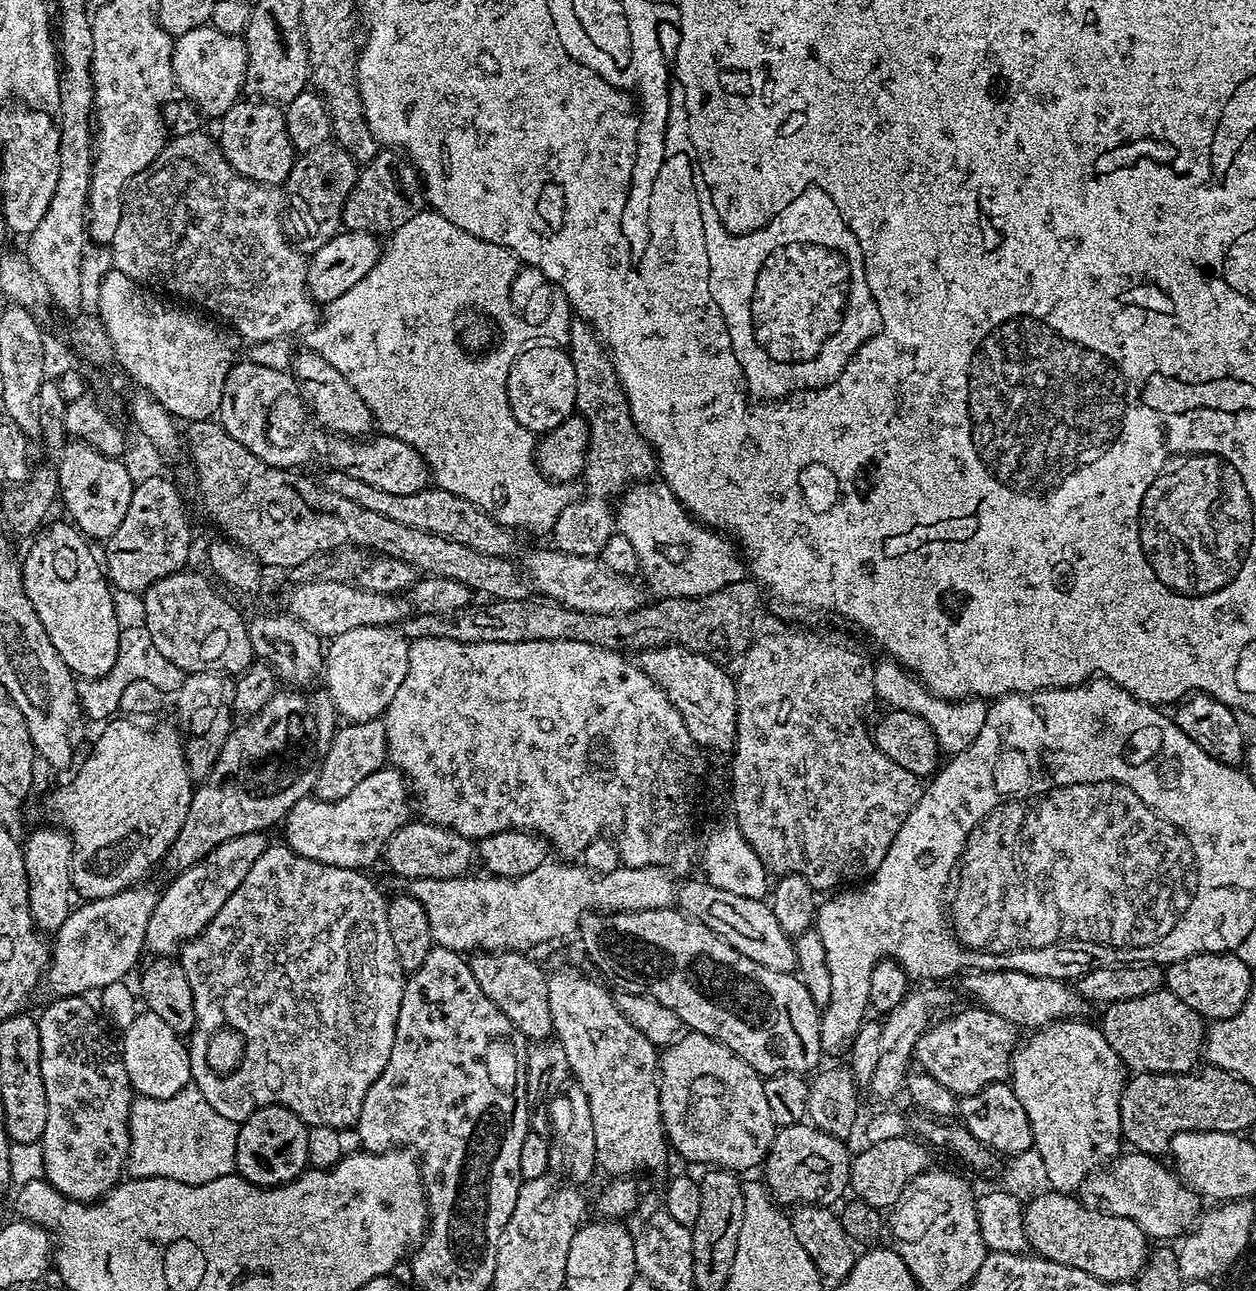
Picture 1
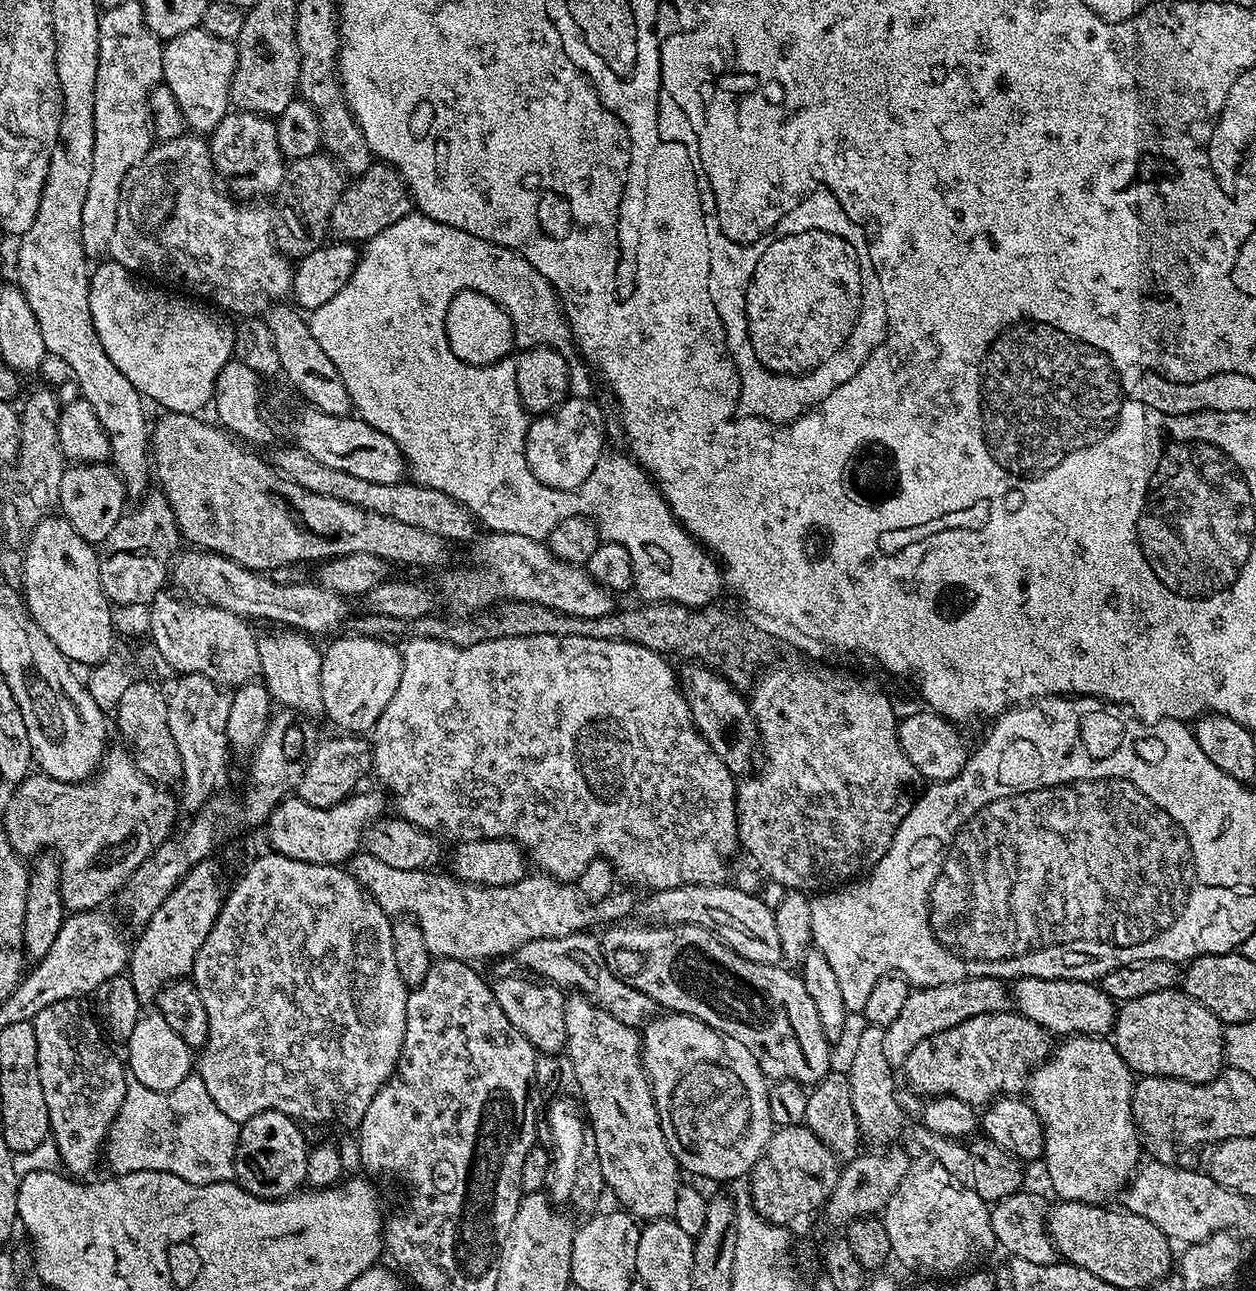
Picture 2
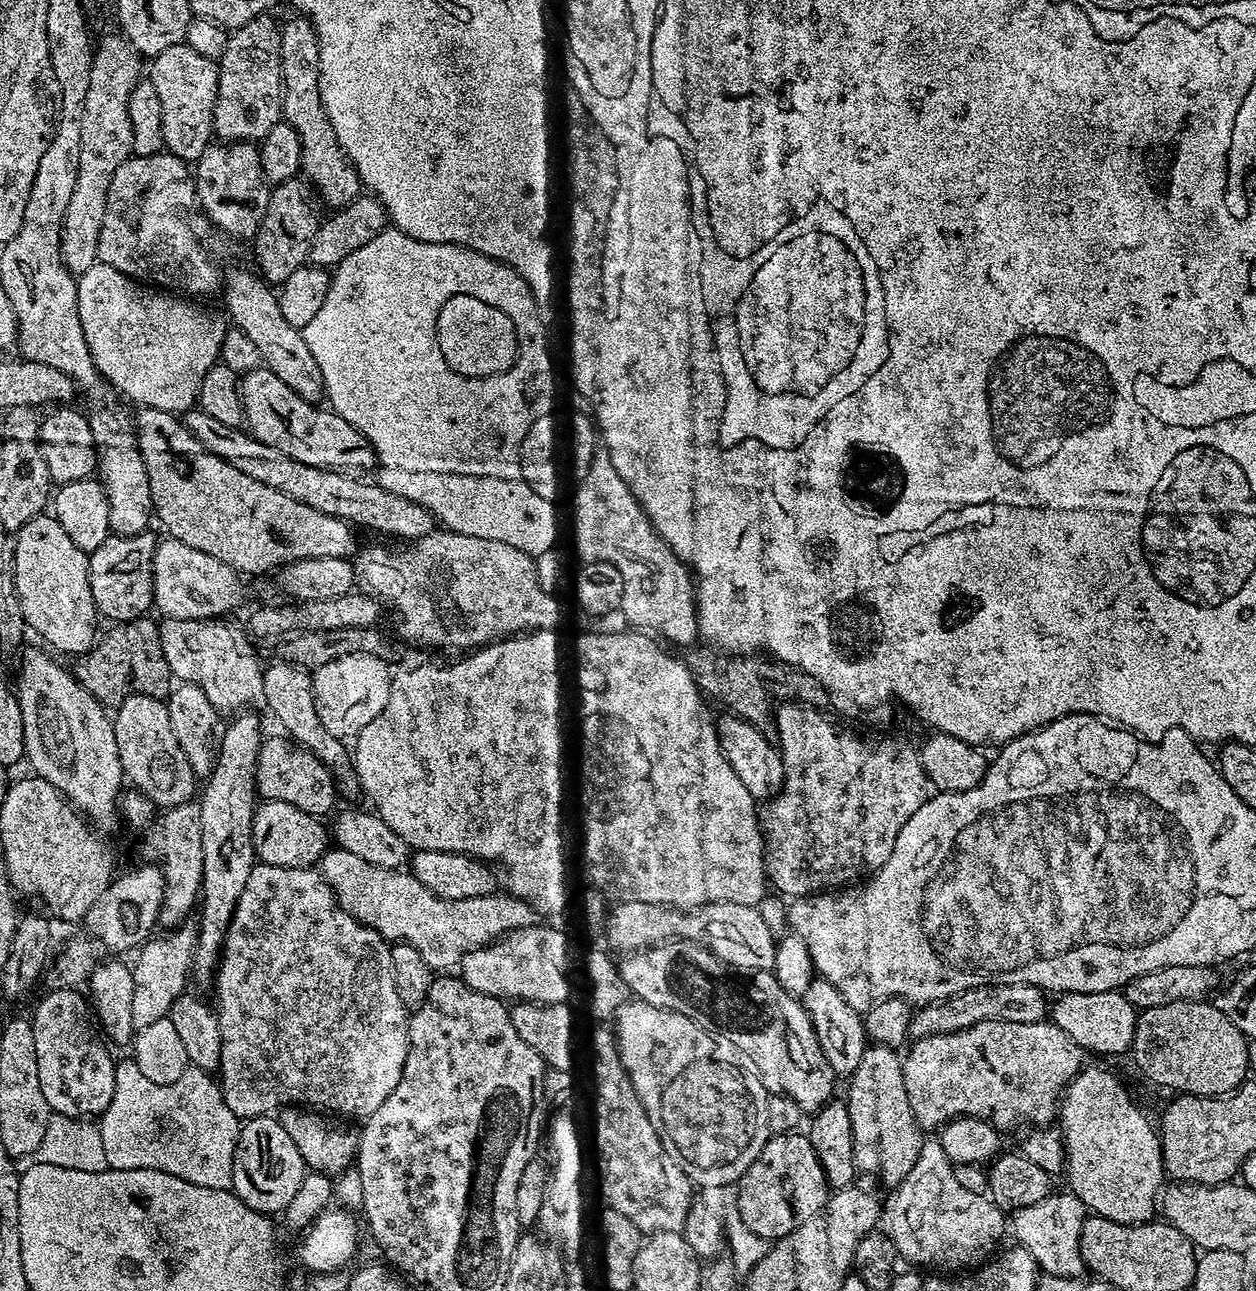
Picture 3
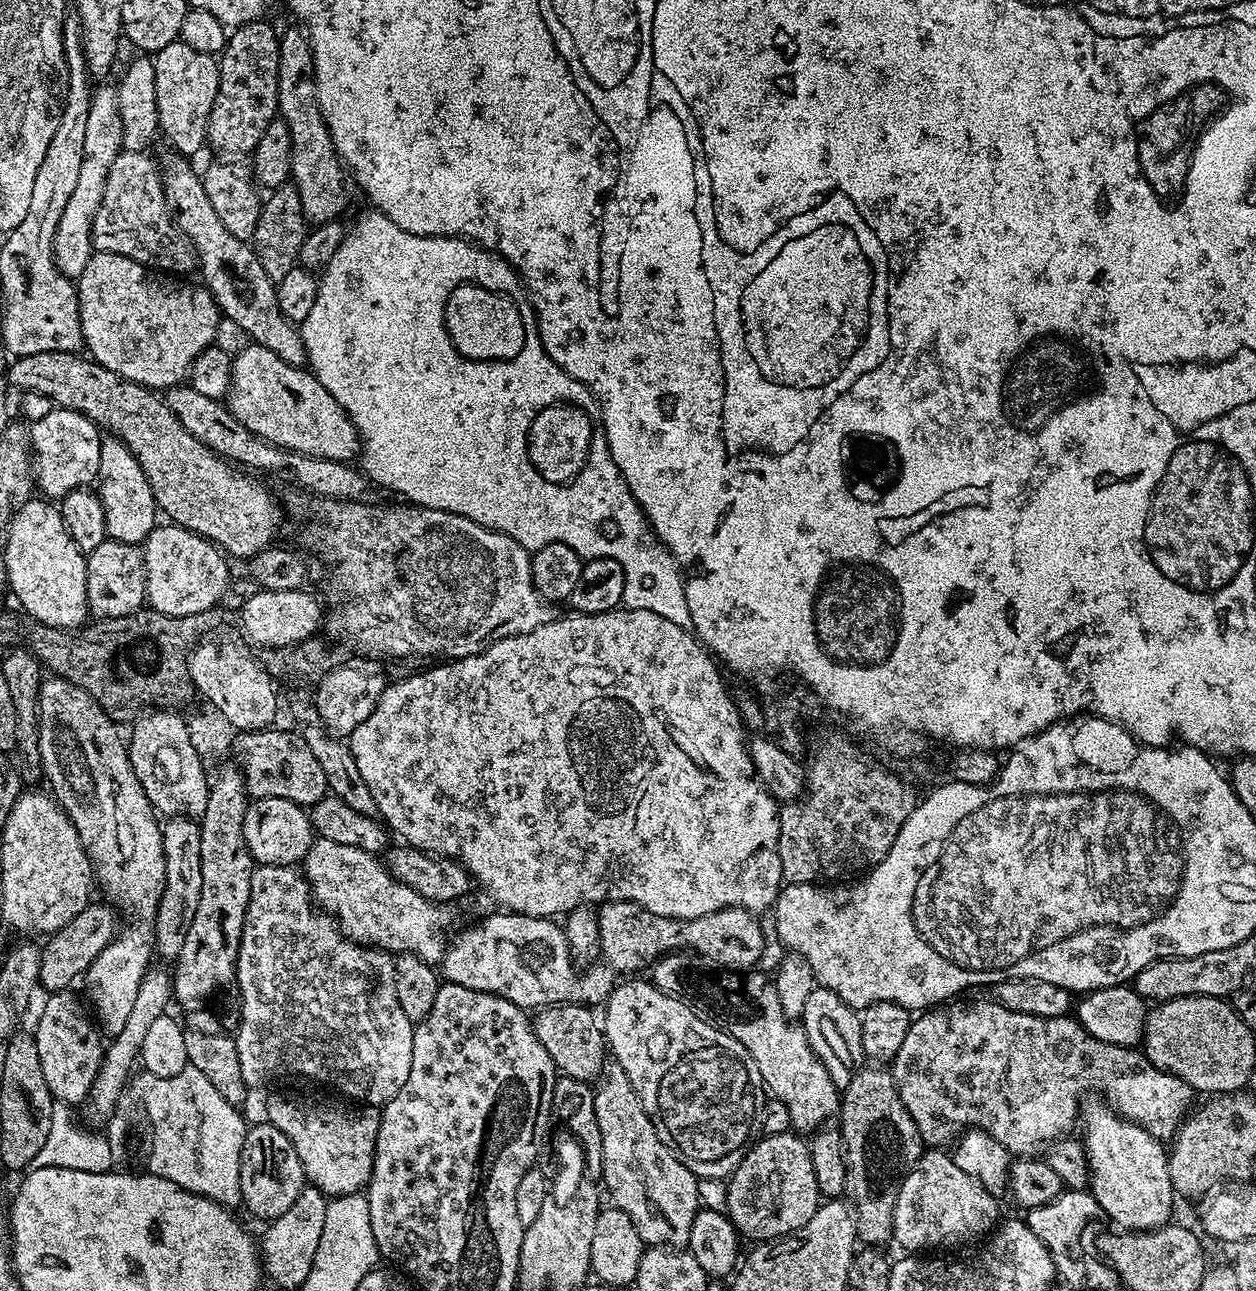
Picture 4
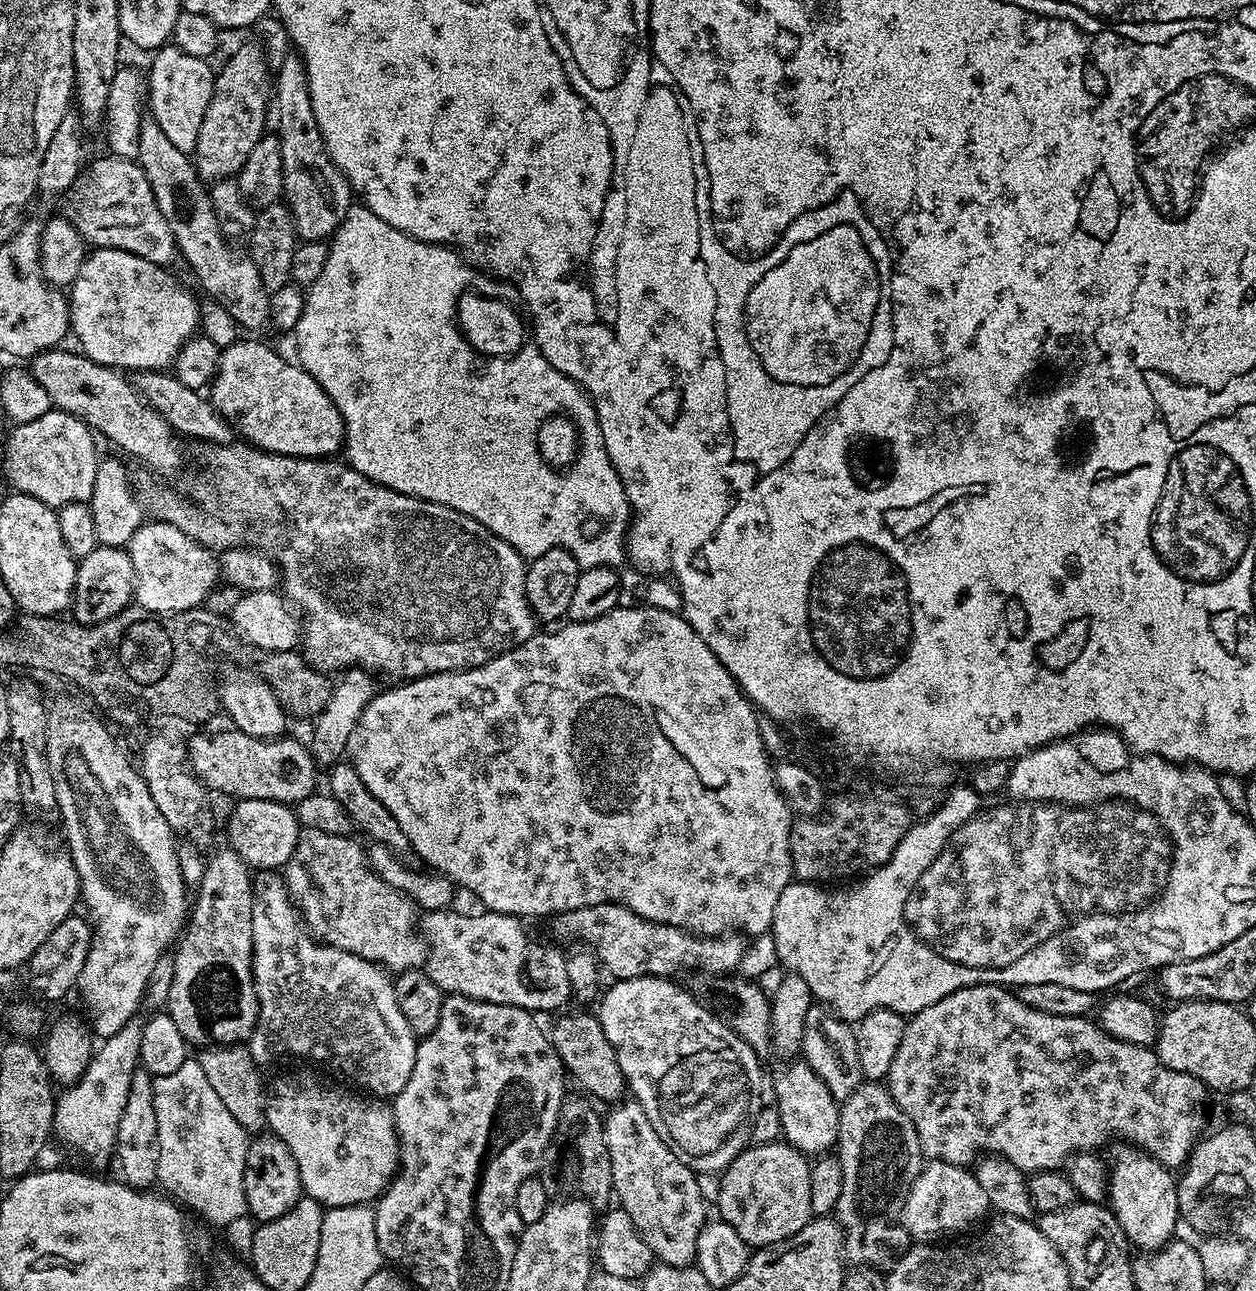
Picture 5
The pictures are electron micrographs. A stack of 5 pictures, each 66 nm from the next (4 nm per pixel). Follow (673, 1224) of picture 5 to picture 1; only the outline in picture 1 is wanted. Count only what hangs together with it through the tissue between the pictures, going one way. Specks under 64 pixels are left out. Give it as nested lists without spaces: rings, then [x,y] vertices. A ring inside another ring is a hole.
[[[560,968],[557,972],[549,971],[546,979],[548,981],[548,997],[550,998],[550,1018],[552,1019],[552,1030],[555,1039],[559,1041],[563,1050],[566,1052],[566,1058],[569,1060],[569,1070],[574,1077],[575,1083],[588,1096],[590,1104],[590,1115],[594,1124],[594,1141],[597,1143],[596,1162],[601,1169],[605,1168],[612,1178],[632,1178],[637,1174],[635,1172],[656,1172],[670,1157],[670,1145],[667,1136],[664,1135],[664,1123],[660,1113],[660,1086],[658,1083],[658,1048],[657,1045],[646,1038],[624,1017],[624,1012],[616,1005],[616,996],[599,979],[591,980],[588,976],[583,976],[576,968]]]

